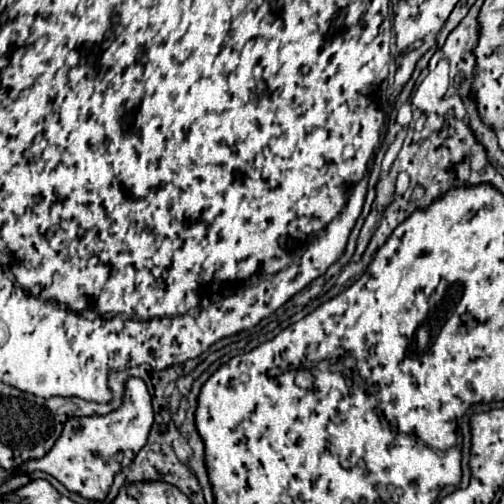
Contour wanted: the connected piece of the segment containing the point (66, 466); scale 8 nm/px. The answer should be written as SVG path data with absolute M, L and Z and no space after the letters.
M128 379L126 383L126 395L124 403L118 411L112 411L102 417L78 417L68 419L64 425L62 437L54 443L50 453L42 459L34 459L22 465L22 471L34 473L44 471L52 477L56 477L68 491L78 493L84 499L90 501L104 501L114 475L128 467L136 453L146 445L150 429L154 423L154 409L152 409L152 397L148 393L148 387L142 379Z

